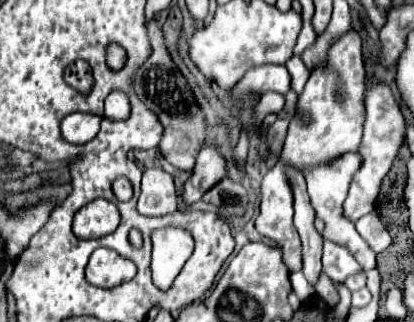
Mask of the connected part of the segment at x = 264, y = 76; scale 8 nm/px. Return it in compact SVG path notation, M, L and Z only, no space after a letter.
M284 65L254 67L232 89L240 109L254 105L252 93L264 95L264 91L278 91L282 95L286 95L290 91L290 73Z

